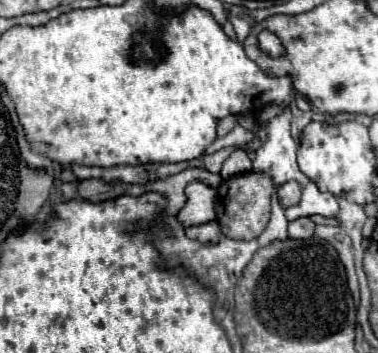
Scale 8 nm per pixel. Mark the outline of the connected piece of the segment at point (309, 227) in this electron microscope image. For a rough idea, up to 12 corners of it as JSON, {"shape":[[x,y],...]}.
{"shape":[[309,217],[289,223],[291,239],[313,237],[315,223]]}

